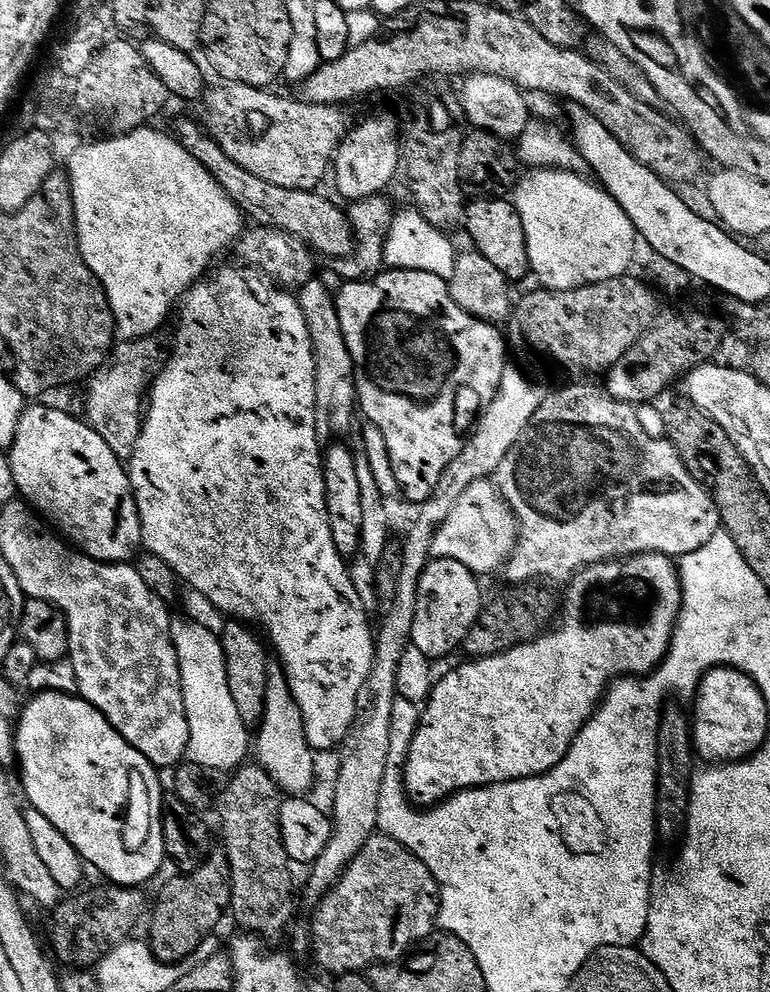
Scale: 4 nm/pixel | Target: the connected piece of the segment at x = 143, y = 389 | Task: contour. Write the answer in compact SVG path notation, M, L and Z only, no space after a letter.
M145 338L117 343L109 351L104 363L86 381L88 393L84 396L83 419L98 434L98 438L102 438L102 442L114 450L121 462L131 460L140 437L142 409L158 368L154 341Z

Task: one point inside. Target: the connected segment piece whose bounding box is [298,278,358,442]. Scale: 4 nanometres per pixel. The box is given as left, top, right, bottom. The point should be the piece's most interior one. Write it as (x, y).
(335, 384)

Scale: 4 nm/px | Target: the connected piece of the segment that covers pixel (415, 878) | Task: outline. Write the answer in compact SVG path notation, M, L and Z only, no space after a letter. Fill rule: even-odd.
M374 834L366 846L358 850L335 888L327 892L315 908L310 927L311 955L316 955L317 962L331 974L364 972L374 964L390 964L393 960L404 959L432 935L438 924L438 889L430 870L413 852L389 836Z

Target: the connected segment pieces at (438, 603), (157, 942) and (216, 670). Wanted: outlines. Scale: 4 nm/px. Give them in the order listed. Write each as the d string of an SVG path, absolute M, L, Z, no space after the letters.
M433 559L420 575L414 606L414 626L410 644L436 662L439 656L448 656L464 643L466 634L480 619L482 599L476 573L462 562Z
M209 855L199 868L176 875L180 876L165 882L152 912L152 953L163 964L178 964L182 958L195 957L201 951L202 938L212 936L220 919L226 916L232 898L230 869L223 855Z
M176 618L172 621L172 641L176 657L180 659L182 698L190 726L187 759L205 770L213 768L216 772L231 773L249 759L250 730L242 722L230 695L226 658L222 654L219 635L198 626L193 620Z

